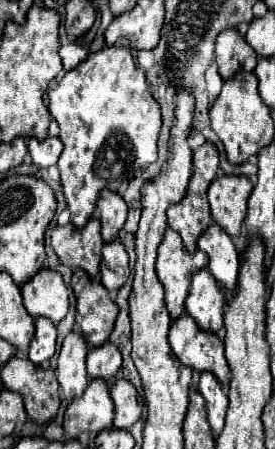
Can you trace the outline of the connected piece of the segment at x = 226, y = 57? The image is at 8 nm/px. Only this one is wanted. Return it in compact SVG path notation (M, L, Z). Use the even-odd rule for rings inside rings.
M226 30L216 38L216 64L220 76L226 80L234 76L238 70L254 70L258 62L258 54L246 42L246 38L236 30Z

